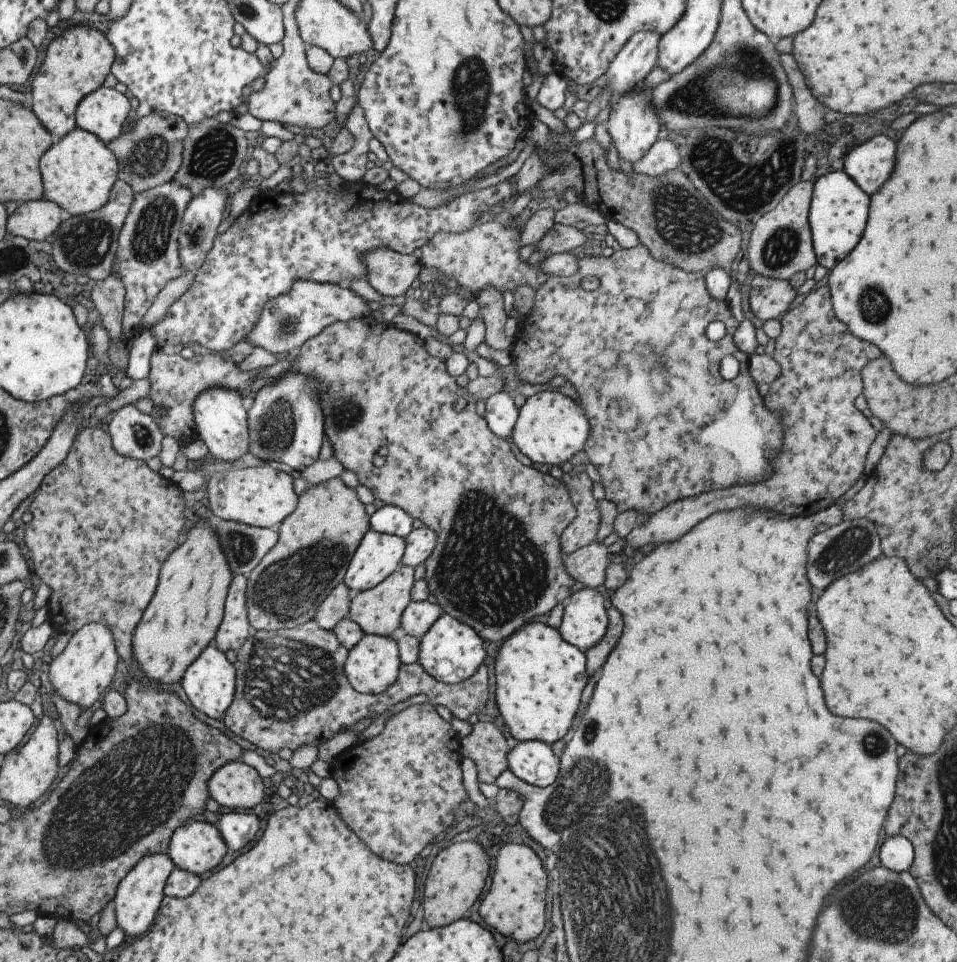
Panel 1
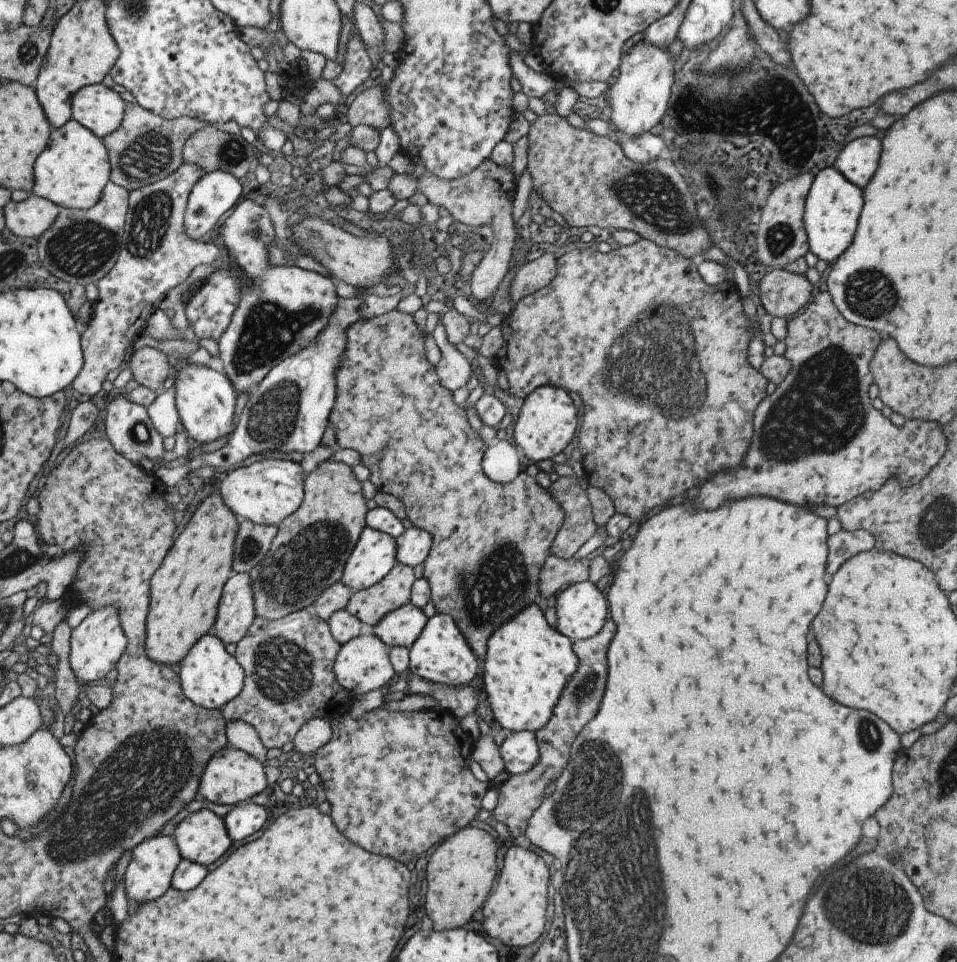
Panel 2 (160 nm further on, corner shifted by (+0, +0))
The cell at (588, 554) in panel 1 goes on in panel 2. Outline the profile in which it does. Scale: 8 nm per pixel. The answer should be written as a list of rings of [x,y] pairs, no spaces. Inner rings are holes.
[[[547,554],[538,572],[538,594],[541,598],[547,598],[557,592],[562,584],[587,581],[588,562],[585,557],[573,562]]]

